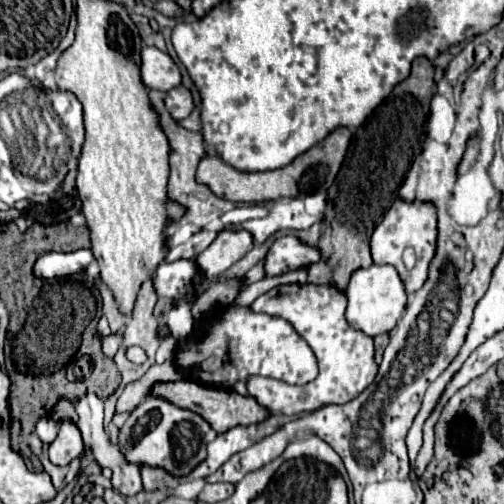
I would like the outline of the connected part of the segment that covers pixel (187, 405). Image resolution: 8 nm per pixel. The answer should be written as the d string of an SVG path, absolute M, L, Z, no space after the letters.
M180 379L180 381L172 381L172 383L154 383L150 395L154 397L162 397L166 401L170 401L172 405L178 405L182 409L190 409L194 413L198 413L204 421L210 423L210 427L218 433L224 433L226 429L238 427L238 425L250 425L250 423L260 423L268 417L268 411L264 407L260 407L256 403L254 397L242 397L236 391L226 391L226 389L214 389L196 381L188 381L188 379Z

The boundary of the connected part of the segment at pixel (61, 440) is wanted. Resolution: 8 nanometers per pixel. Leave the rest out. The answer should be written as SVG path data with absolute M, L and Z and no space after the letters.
M62 421L58 427L58 437L52 441L48 453L54 465L68 465L72 459L80 457L84 451L84 441L80 429L72 421Z

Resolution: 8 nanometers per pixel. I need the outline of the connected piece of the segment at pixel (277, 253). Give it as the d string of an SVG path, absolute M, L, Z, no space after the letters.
M288 235L276 239L272 249L266 255L266 275L282 275L300 267L308 267L310 263L320 261L320 253L316 247L308 243L300 243L296 237Z

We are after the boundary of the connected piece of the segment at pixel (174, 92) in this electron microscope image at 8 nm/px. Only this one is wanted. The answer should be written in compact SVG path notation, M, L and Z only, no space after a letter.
M174 87L174 89L170 89L166 93L164 105L166 105L166 109L170 111L170 115L176 121L182 121L192 111L192 95L190 95L190 91L186 87Z

